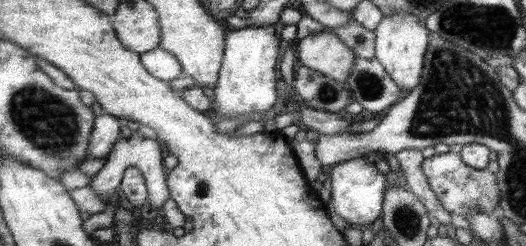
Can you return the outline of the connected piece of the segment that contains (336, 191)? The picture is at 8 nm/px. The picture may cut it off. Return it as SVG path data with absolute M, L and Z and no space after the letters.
M367 155L361 159L341 163L331 169L331 177L333 177L333 183L331 183L329 211L335 211L337 215L341 215L347 221L347 225L365 229L365 227L371 227L373 221L377 221L383 215L383 207L387 201L387 175L377 171L375 159Z

